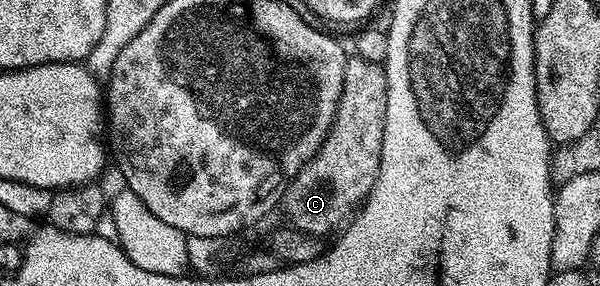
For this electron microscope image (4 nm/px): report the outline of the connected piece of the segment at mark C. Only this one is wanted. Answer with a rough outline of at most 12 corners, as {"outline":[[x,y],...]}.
{"outline":[[347,58],[322,148],[284,191],[295,231],[337,232],[378,180],[385,66]]}

